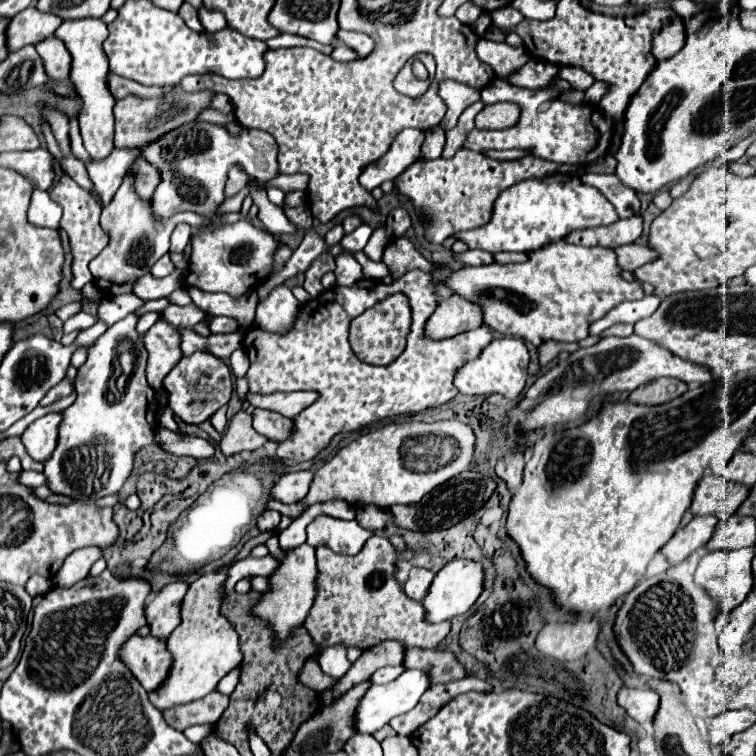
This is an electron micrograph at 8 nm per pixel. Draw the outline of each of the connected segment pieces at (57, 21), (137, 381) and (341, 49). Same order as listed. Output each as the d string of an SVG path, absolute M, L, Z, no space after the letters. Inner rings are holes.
M29 6L17 16L13 16L7 30L7 48L13 52L27 44L37 44L53 36L55 30L61 26L61 22L63 20L59 16L39 12L35 6Z
M131 312L127 318L115 322L103 336L99 336L99 340L93 346L89 346L89 356L85 364L77 370L77 378L75 378L77 398L73 406L61 412L63 422L59 426L59 442L51 458L45 462L45 470L43 470L43 474L47 476L47 488L53 494L63 494L73 500L87 502L119 492L133 470L137 452L153 442L157 428L157 398L155 398L155 390L145 380L147 350L143 346L141 336L135 330L137 320L139 316ZM125 356L133 358L131 370L123 368Z
M337 44L331 56L333 56L335 60L339 60L339 62L351 62L351 60L357 60L357 58L359 58L357 52L351 50L351 48L347 48L345 44Z

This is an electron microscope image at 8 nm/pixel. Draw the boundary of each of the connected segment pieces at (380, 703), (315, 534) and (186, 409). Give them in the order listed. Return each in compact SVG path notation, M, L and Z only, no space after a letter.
M405 670L399 678L387 682L387 684L373 684L357 706L357 712L355 712L357 732L373 734L373 732L381 730L385 724L389 724L391 718L409 712L419 702L423 692L429 688L429 682L431 680L429 680L427 672L423 672L423 670Z
M317 516L307 526L307 544L317 548L319 544L327 544L335 554L353 556L361 552L363 544L373 536L373 530L363 528L357 520L339 520L331 516Z
M193 352L191 356L183 356L169 376L165 376L163 388L169 392L169 408L179 420L185 424L201 424L231 400L233 380L231 370L223 360L207 352Z

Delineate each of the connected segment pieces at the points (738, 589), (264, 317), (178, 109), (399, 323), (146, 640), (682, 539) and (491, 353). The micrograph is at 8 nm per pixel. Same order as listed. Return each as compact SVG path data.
M753 548L717 550L717 552L705 552L697 564L697 570L693 574L693 584L717 602L716 632L723 632L727 620L729 620L729 613L747 598L751 588L753 588L753 584L751 584L751 560L753 560L753 556L755 556Z
M279 284L265 300L259 302L255 324L269 332L285 332L293 324L297 308L299 300L293 296L293 292L285 284Z
M173 86L171 90L163 92L161 98L139 98L139 96L125 96L113 108L115 112L115 146L129 148L129 150L143 150L147 144L157 142L163 134L179 128L181 124L193 122L199 114L211 108L211 100L215 92L199 90L199 92L185 92L181 86Z
M393 294L387 296L387 300L381 302L381 306L375 306L363 312L351 321L349 330L349 342L353 352L367 364L385 366L391 364L407 344L407 334L411 330L411 306L405 294Z
M137 634L131 636L127 640L127 644L123 644L123 648L119 650L119 656L131 668L133 676L141 682L141 686L147 692L155 692L167 680L169 670L171 670L171 662L173 662L173 656L167 650L165 640L157 640L155 636L137 636Z
M695 516L687 526L679 528L675 536L663 546L665 558L671 560L671 564L679 564L685 560L691 552L705 546L715 530L715 524L719 520L715 516Z
M503 336L495 338L471 364L465 364L457 376L455 386L461 394L467 396L489 396L489 394L503 394L511 400L511 396L521 396L527 382L527 366L529 366L529 352L523 340Z

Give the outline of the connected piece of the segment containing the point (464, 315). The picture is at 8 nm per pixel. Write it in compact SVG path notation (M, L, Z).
M453 294L449 300L439 302L437 310L431 316L431 322L427 322L427 336L441 340L467 330L475 330L479 326L483 326L481 306Z

